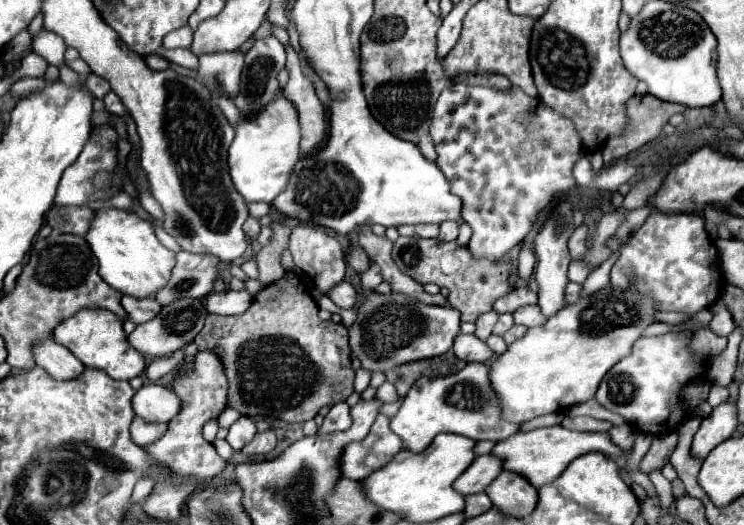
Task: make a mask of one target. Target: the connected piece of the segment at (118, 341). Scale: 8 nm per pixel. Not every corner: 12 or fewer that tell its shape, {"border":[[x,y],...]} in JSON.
{"border":[[82,309],[54,339],[86,367],[114,379],[146,369],[128,347],[124,321],[108,309]]}

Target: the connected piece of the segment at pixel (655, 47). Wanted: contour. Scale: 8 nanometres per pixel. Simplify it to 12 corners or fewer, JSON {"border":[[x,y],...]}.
{"border":[[648,1],[620,35],[648,93],[722,97],[716,37],[692,9]]}

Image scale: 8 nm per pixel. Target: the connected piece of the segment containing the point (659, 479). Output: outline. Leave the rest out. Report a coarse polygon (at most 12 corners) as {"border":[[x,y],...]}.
{"border":[[660,471],[648,477],[656,487],[660,505],[670,509],[674,501],[670,481]]}

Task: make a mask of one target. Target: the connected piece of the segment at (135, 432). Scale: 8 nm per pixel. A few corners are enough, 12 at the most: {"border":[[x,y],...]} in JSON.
{"border":[[134,417],[130,433],[140,447],[154,443],[166,423],[146,423]]}

